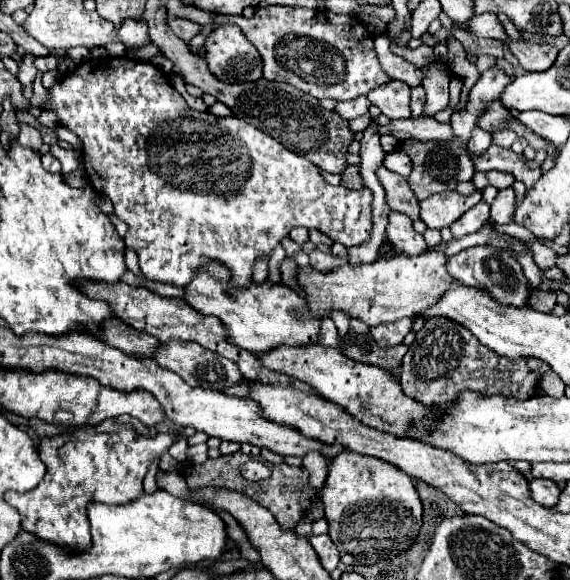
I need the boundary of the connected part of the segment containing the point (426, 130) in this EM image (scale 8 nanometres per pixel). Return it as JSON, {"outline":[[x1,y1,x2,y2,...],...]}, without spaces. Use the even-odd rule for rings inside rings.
{"outline":[[417,117,417,119,399,119,391,121,385,127,379,127,381,135,391,133,395,139,417,139,417,141,451,141,453,129,449,123,441,123,435,117]]}

